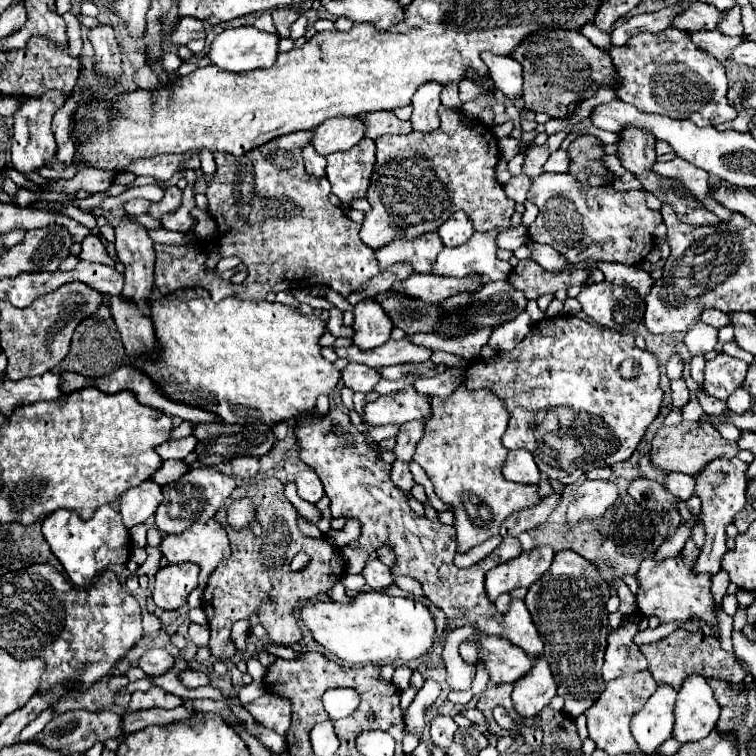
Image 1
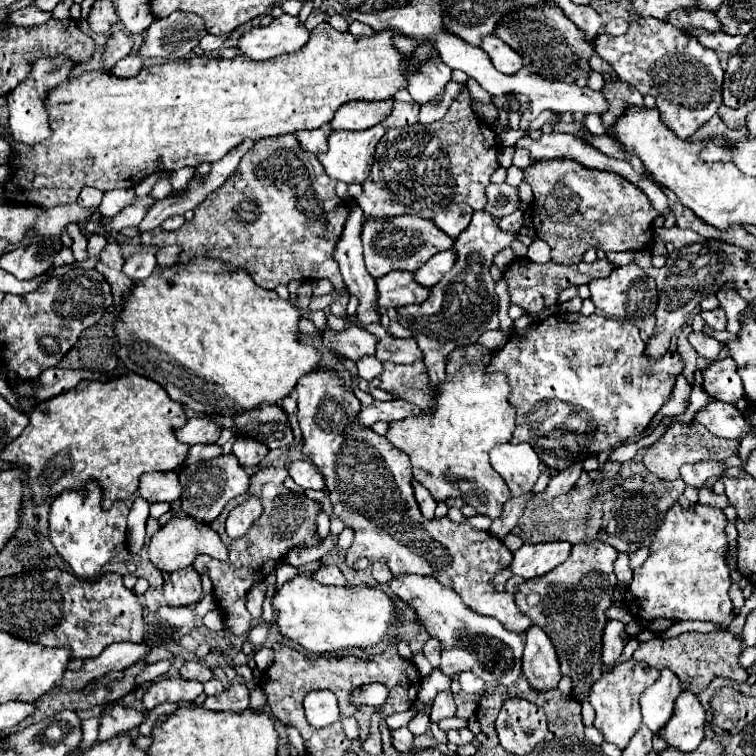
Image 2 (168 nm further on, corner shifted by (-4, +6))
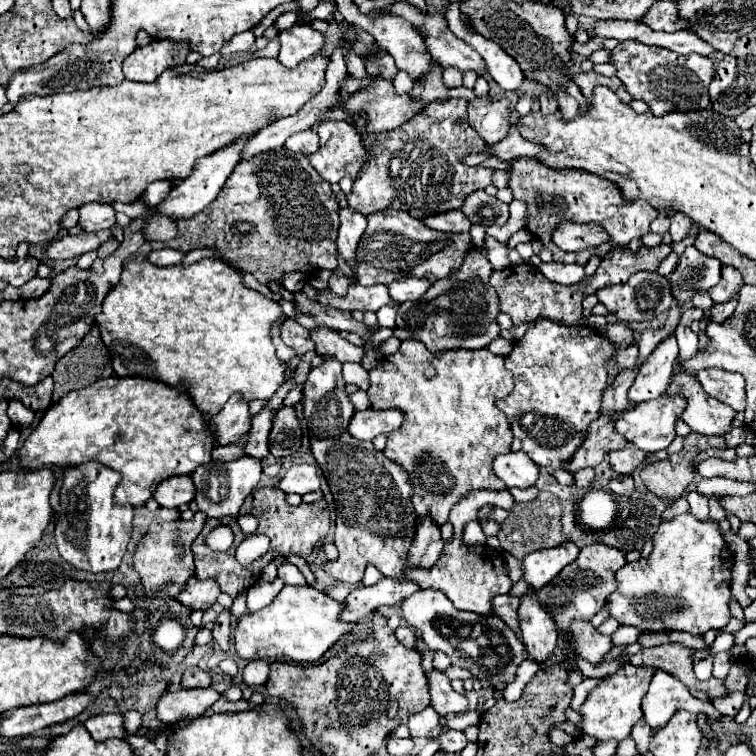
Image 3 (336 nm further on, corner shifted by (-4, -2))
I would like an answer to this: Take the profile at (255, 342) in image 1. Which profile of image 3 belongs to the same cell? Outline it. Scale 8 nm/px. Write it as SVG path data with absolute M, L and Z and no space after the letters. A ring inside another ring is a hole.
M138 256L135 259L130 260L124 265L122 270L122 276L120 276L120 282L118 286L112 286L108 296L104 298L104 310L102 314L96 316L96 324L100 328L100 336L102 336L102 342L106 344L106 348L116 354L116 360L112 360L112 366L116 370L118 376L140 376L140 378L160 378L172 386L180 384L184 380L186 384L186 394L192 398L192 402L208 416L214 416L220 412L220 408L224 408L224 404L228 402L228 398L234 394L234 392L240 392L246 400L254 400L254 398L272 398L272 394L278 390L278 386L286 380L286 368L288 364L280 362L276 358L276 350L274 350L274 344L270 340L270 328L272 328L272 322L278 320L282 316L282 308L266 298L264 294L256 292L256 290L248 290L242 286L242 276L230 268L228 264L224 264L222 260L200 260L192 266L168 266L168 268L160 268L160 266L154 266L147 256Z

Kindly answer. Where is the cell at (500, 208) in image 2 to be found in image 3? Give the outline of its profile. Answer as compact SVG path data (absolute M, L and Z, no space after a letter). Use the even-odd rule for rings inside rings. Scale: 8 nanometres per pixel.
M484 190L472 192L464 198L464 208L460 208L472 224L492 226L506 224L508 220L508 204L500 202L496 196L488 196Z

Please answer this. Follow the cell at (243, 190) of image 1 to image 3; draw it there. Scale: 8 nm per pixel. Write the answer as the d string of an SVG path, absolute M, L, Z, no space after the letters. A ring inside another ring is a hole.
M286 148L274 152L260 152L252 160L240 160L234 172L228 176L218 198L200 214L190 220L176 220L178 236L160 246L170 246L182 252L194 248L216 248L226 260L238 268L250 272L258 282L266 284L268 278L282 280L286 272L304 272L312 274L316 270L328 268L334 270L336 262L336 238L338 238L338 202L336 194L326 180L310 166L304 154L288 152Z

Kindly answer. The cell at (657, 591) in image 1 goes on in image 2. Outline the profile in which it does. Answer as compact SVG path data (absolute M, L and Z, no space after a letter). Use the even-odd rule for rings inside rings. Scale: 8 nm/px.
M676 502L666 512L646 562L634 570L632 584L626 590L630 614L634 618L642 616L646 622L666 618L672 622L702 620L722 628L730 626L734 606L728 598L730 570L726 566L726 522L724 512L718 508L694 504L692 510L684 510Z

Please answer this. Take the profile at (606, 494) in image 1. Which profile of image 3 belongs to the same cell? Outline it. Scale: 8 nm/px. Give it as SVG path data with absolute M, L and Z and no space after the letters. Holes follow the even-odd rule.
M632 446L632 448L622 448L622 450L616 450L616 452L610 452L610 466L616 474L632 474L638 464L646 458L646 452Z

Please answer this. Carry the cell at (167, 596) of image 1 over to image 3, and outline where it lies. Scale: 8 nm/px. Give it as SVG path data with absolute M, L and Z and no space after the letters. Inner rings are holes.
M192 576L184 592L180 592L178 600L190 610L206 610L216 602L218 594L220 586L214 580L198 580L196 576Z

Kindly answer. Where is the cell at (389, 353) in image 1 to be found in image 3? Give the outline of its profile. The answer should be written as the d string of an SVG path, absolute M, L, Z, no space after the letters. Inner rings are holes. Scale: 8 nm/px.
M314 328L310 340L316 344L320 356L334 356L340 362L360 362L364 356L364 348L350 344L334 328Z

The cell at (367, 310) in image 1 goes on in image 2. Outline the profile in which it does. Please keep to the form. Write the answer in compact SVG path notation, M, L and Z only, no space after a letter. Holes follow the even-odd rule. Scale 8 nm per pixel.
M352 208L348 222L344 226L342 238L336 244L334 258L346 280L348 292L360 300L356 316L364 326L368 326L368 324L380 322L380 314L376 304L376 280L368 276L364 258L362 258L362 242L360 242L362 222L364 222L364 216L360 208Z

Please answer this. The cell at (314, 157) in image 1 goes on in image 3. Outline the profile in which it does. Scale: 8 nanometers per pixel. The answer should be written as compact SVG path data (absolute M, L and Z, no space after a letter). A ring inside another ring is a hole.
M308 130L308 132L300 132L300 134L294 134L286 140L284 144L288 150L292 152L300 152L300 154L312 154L312 152L318 152L318 134L314 130Z

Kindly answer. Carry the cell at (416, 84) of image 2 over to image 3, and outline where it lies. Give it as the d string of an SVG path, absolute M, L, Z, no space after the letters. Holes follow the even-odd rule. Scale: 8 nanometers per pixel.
M352 10L350 14L346 14L346 20L348 20L348 22L354 22L354 24L358 24L358 28L364 28L366 32L370 32L370 34L376 38L378 46L380 46L384 52L388 52L388 54L396 60L398 70L406 70L406 72L412 76L412 80L418 80L420 76L428 74L428 70L430 70L430 60L432 60L432 58L428 56L428 52L426 52L426 48L424 48L424 40L422 40L420 34L412 28L412 24L408 24L406 20L400 20L400 16L396 18L396 16L380 14L380 16L376 16L376 18L370 18L370 16L364 16L364 14L358 12L358 10Z

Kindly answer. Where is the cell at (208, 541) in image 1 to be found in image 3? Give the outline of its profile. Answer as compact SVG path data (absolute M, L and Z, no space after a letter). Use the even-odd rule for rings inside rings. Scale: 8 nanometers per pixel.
M196 512L192 520L162 522L162 524L154 524L148 528L148 532L142 536L132 556L132 566L140 574L142 588L146 594L158 594L162 598L176 598L184 590L184 584L188 582L188 578L194 576L192 542L204 528L204 522L206 522L204 512Z

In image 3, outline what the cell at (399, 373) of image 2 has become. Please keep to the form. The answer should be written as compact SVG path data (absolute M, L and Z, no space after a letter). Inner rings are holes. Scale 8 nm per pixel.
M404 340L398 348L398 352L384 356L376 368L370 372L370 404L374 410L386 410L386 408L398 408L404 412L404 424L396 432L388 434L388 442L384 448L384 456L388 460L398 462L404 466L412 480L412 506L418 516L418 522L422 518L430 516L438 526L442 526L448 520L450 508L468 494L468 490L488 488L488 490L506 490L506 484L494 476L492 462L498 454L510 452L512 444L512 430L508 426L506 416L496 408L498 398L506 398L512 388L512 374L504 366L504 358L492 354L488 348L480 350L452 350L452 352L440 352L440 356L432 356L424 344L418 340Z

